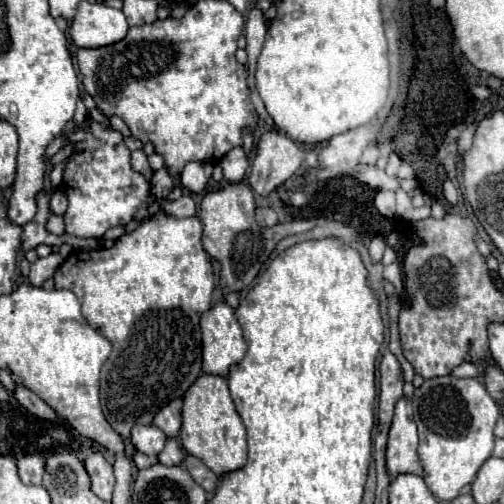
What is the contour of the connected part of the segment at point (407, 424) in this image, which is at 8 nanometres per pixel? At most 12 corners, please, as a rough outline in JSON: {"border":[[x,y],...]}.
{"border":[[396,402],[388,434],[386,468],[422,474],[412,402]]}

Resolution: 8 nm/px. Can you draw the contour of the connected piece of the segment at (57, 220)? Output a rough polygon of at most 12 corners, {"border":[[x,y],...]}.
{"border":[[52,214],[46,230],[56,236],[64,234],[62,216]]}

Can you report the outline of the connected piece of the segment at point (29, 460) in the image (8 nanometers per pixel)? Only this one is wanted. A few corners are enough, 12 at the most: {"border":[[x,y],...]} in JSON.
{"border":[[22,456],[18,474],[24,484],[42,484],[44,458]]}

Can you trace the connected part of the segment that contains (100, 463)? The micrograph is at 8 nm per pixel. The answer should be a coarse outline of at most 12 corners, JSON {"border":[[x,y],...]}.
{"border":[[100,452],[86,458],[92,492],[112,500],[112,464]]}

